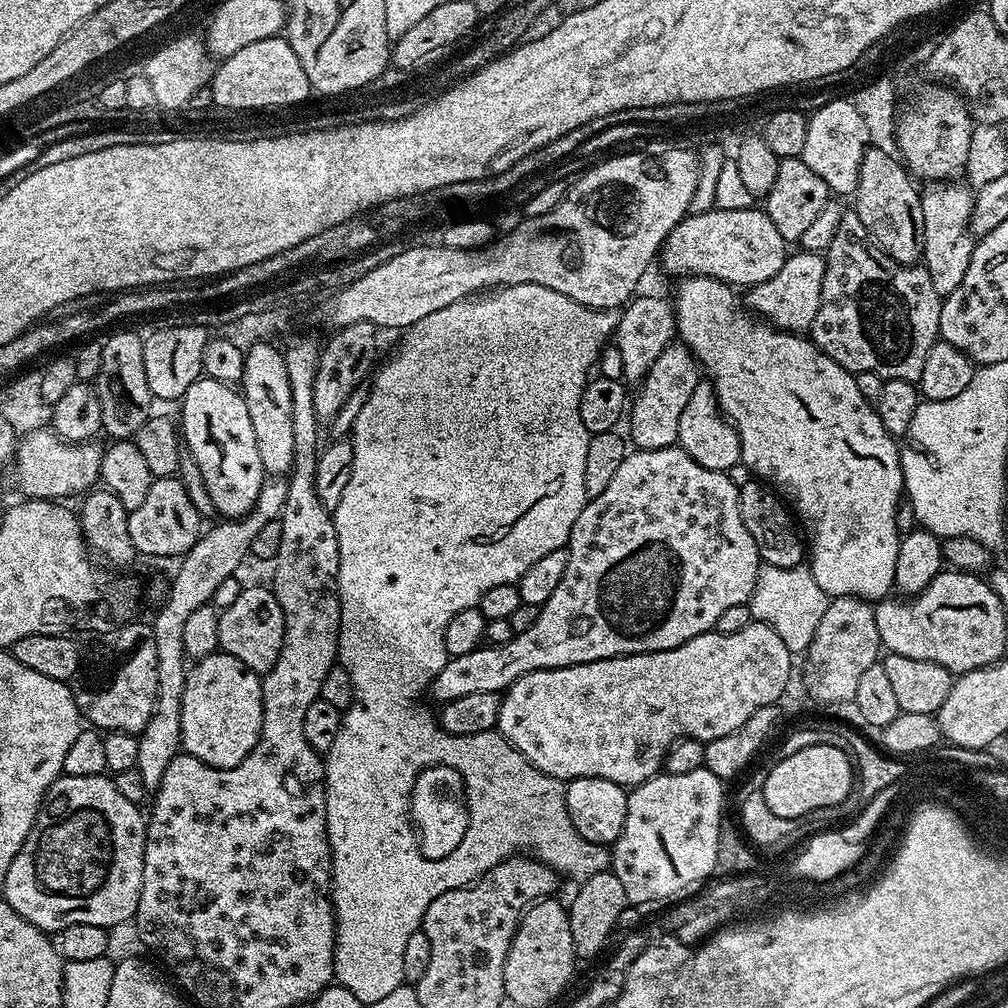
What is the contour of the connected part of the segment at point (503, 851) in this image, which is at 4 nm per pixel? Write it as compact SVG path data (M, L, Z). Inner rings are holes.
M510 284L475 298L459 300L442 310L434 310L434 314L426 314L426 318L414 322L403 333L404 341L397 346L396 353L384 365L381 363L375 369L370 380L372 389L367 389L362 410L359 411L358 418L354 418L350 433L354 450L350 482L346 482L346 490L334 509L338 534L340 595L340 633L336 654L339 667L344 668L346 674L350 674L354 698L352 705L343 709L338 738L334 738L334 746L330 746L323 761L326 830L328 844L332 847L332 910L336 914L336 953L332 974L339 987L350 990L350 994L354 994L354 998L361 1000L365 1006L381 1001L394 990L398 990L400 984L405 983L402 954L406 950L406 941L410 939L410 934L421 931L424 915L434 898L450 890L466 887L473 880L485 876L491 868L498 866L509 856L525 850L561 877L569 876L575 882L583 882L594 874L609 871L612 863L611 851L605 845L586 842L586 838L582 838L582 834L574 830L570 814L566 810L565 781L550 778L550 774L542 774L542 770L530 763L517 748L510 746L510 742L506 742L499 731L473 736L452 736L443 732L437 717L416 705L415 696L420 696L423 692L425 695L429 691L432 679L450 659L444 641L446 622L450 622L450 618L454 618L458 610L477 607L482 594L486 594L486 590L491 590L493 586L516 584L522 574L526 574L526 570L530 570L530 566L538 562L538 558L550 554L550 550L558 550L567 545L570 530L574 530L574 522L578 522L578 514L582 514L590 499L586 494L586 446L590 433L586 426L582 426L580 403L584 387L588 385L597 367L600 351L613 339L617 319L615 311L587 308L566 298L566 294L558 294L558 290L550 290L541 284ZM431 764L445 764L459 772L462 792L466 797L466 823L463 825L458 846L451 856L434 860L424 857L421 841L412 837L414 825L411 813L414 782L420 771Z

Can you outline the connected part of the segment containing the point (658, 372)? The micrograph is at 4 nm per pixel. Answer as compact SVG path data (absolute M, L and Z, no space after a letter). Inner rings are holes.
M679 342L668 345L654 361L654 366L644 375L638 385L640 393L636 401L631 401L632 440L637 449L658 450L671 448L678 441L678 421L682 419L682 410L686 402L690 402L690 394L694 394L694 386L701 383L702 372L693 355Z

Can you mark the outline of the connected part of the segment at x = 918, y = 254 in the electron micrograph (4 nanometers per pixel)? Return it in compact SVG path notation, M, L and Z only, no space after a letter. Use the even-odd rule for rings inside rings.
M876 146L864 151L854 193L854 211L880 251L899 264L915 264L924 254L921 189L916 188L917 181L912 173L893 153L892 156L886 149Z

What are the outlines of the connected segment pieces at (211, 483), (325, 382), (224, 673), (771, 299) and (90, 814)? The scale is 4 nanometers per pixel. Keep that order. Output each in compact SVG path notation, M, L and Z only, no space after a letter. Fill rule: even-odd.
M201 378L192 383L190 390L186 390L178 407L178 428L182 440L198 462L215 511L224 518L244 516L254 506L266 473L262 457L258 455L258 446L254 446L254 426L243 395L222 380Z
M354 322L345 328L335 329L331 334L333 336L329 338L328 345L324 344L320 348L318 374L314 374L314 410L324 422L331 420L334 414L338 414L338 410L342 410L342 402L346 402L350 394L358 391L364 379L364 383L369 379L377 363L376 325L370 322Z
M214 651L188 668L182 690L183 751L215 768L233 768L254 750L262 730L262 680L238 658Z
M793 251L784 261L782 270L774 274L774 278L753 284L747 289L747 307L753 313L766 318L772 327L780 329L781 332L807 333L814 322L814 314L818 314L825 267L826 260L821 253Z
M60 775L49 786L22 850L6 870L3 900L49 934L78 922L109 930L129 923L142 894L146 816L140 811L118 791L111 775Z

